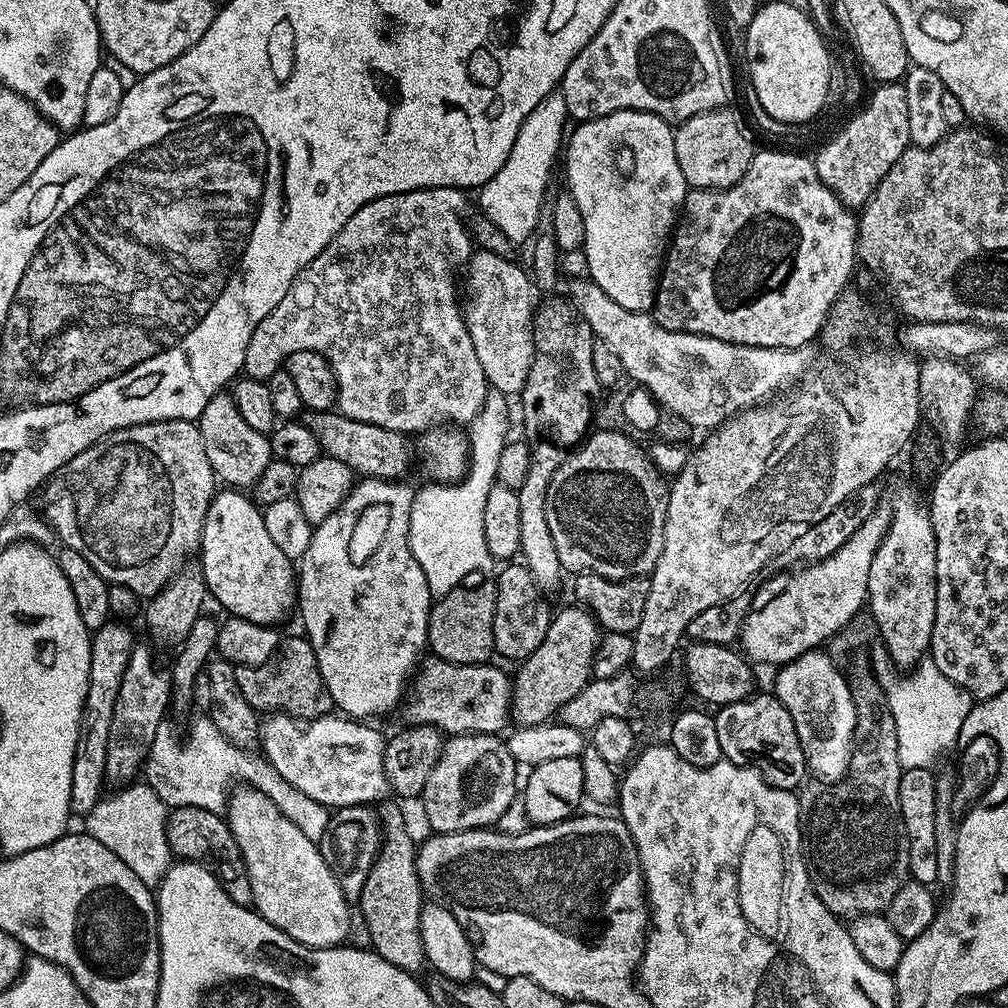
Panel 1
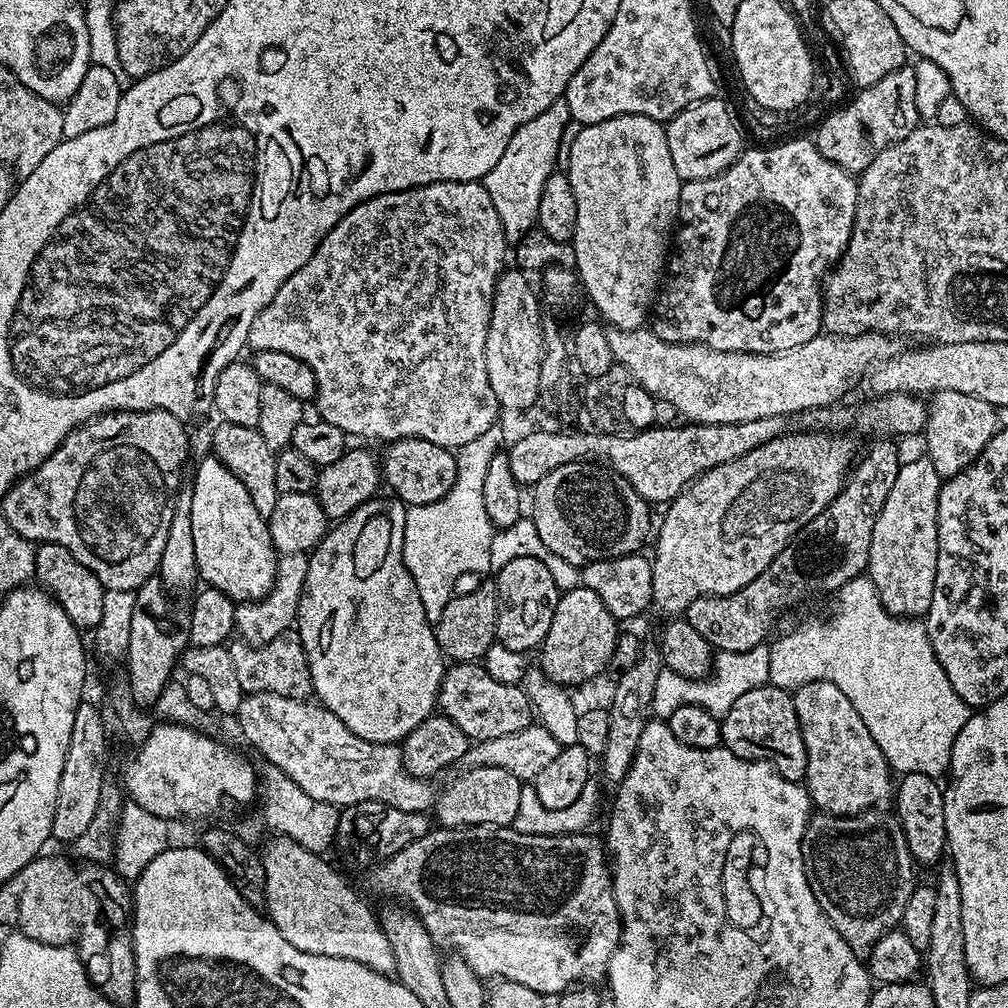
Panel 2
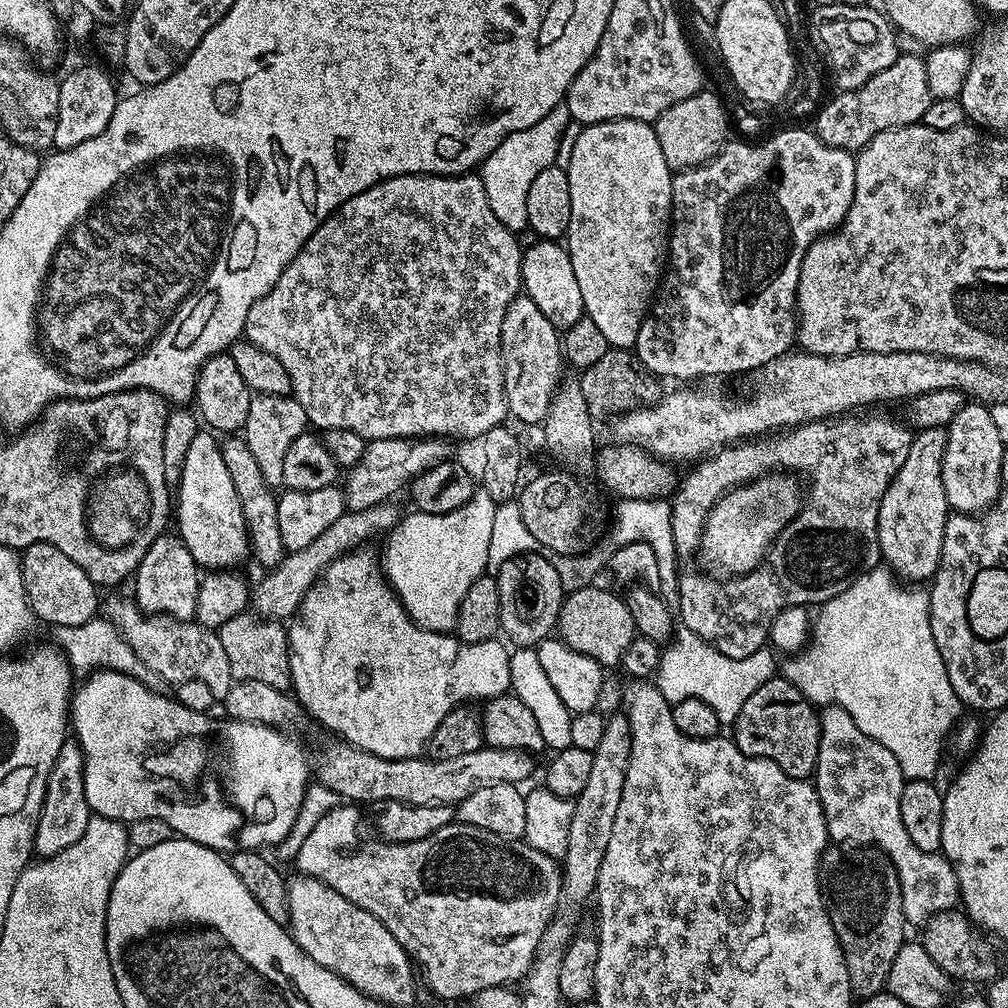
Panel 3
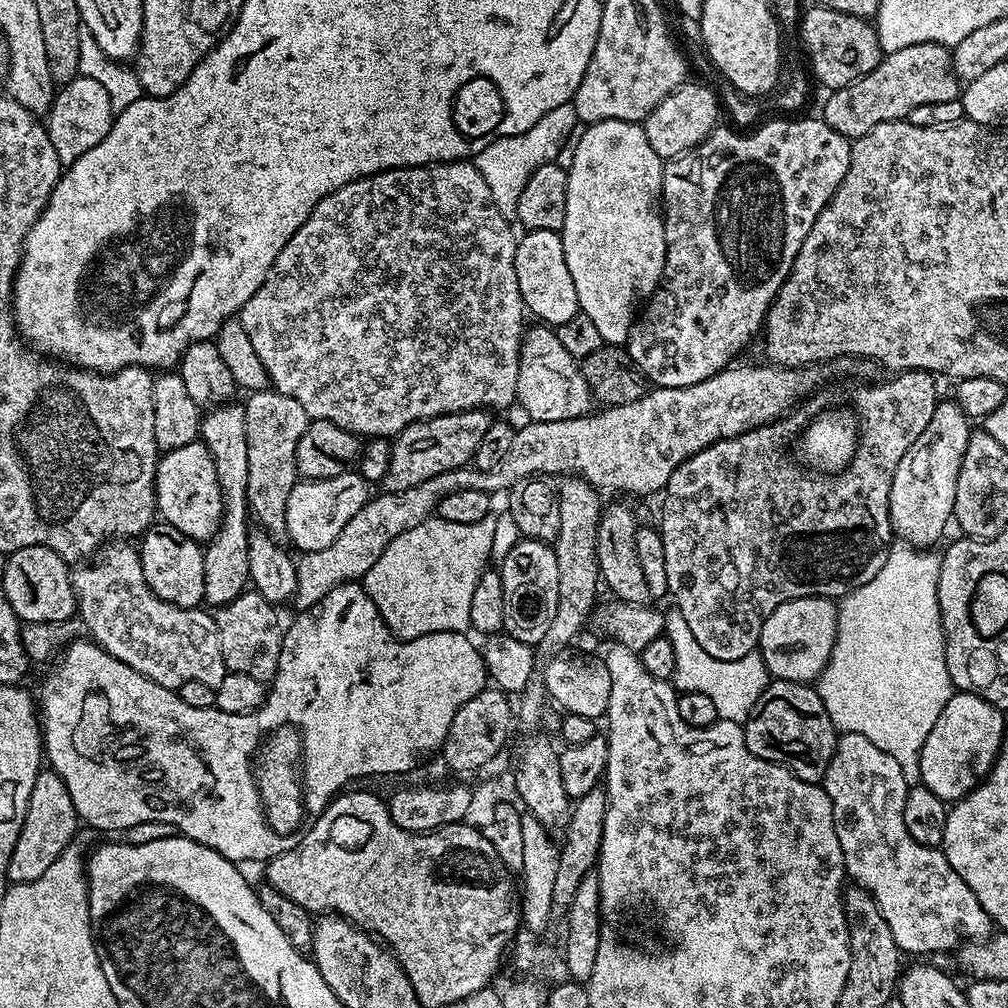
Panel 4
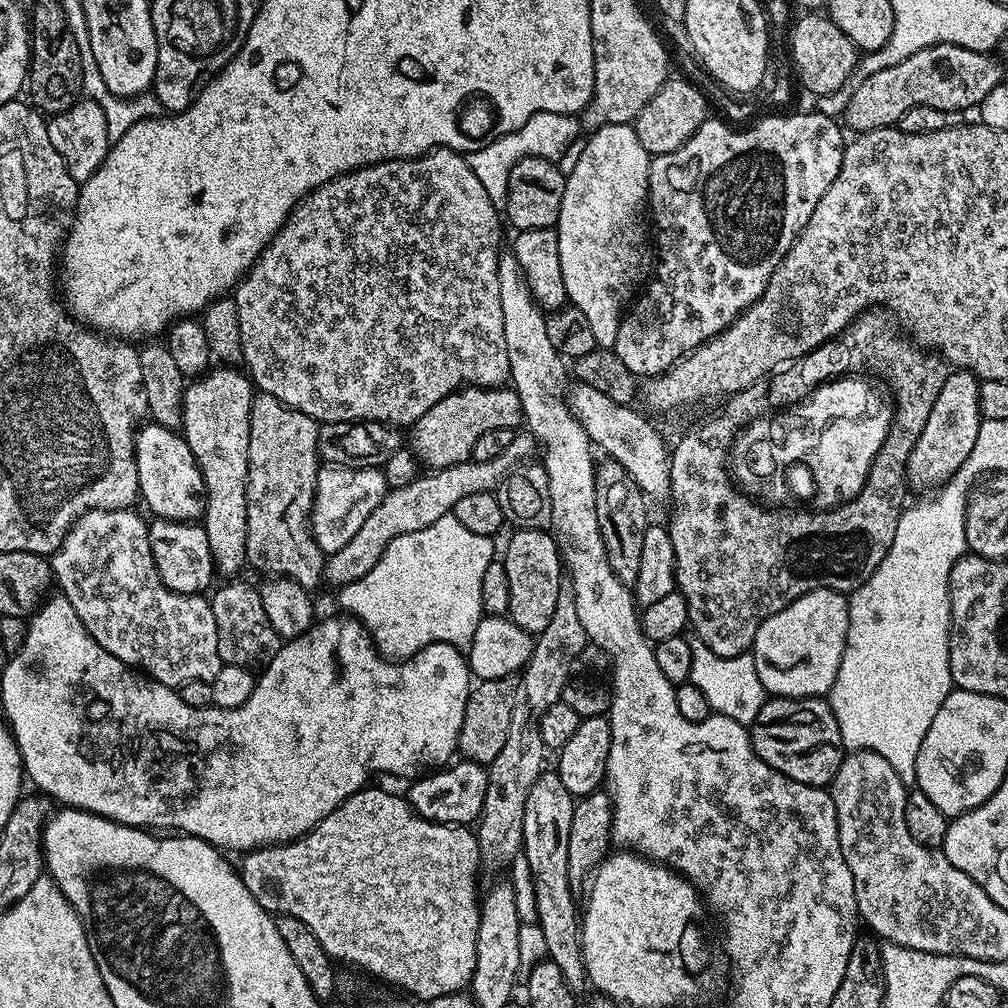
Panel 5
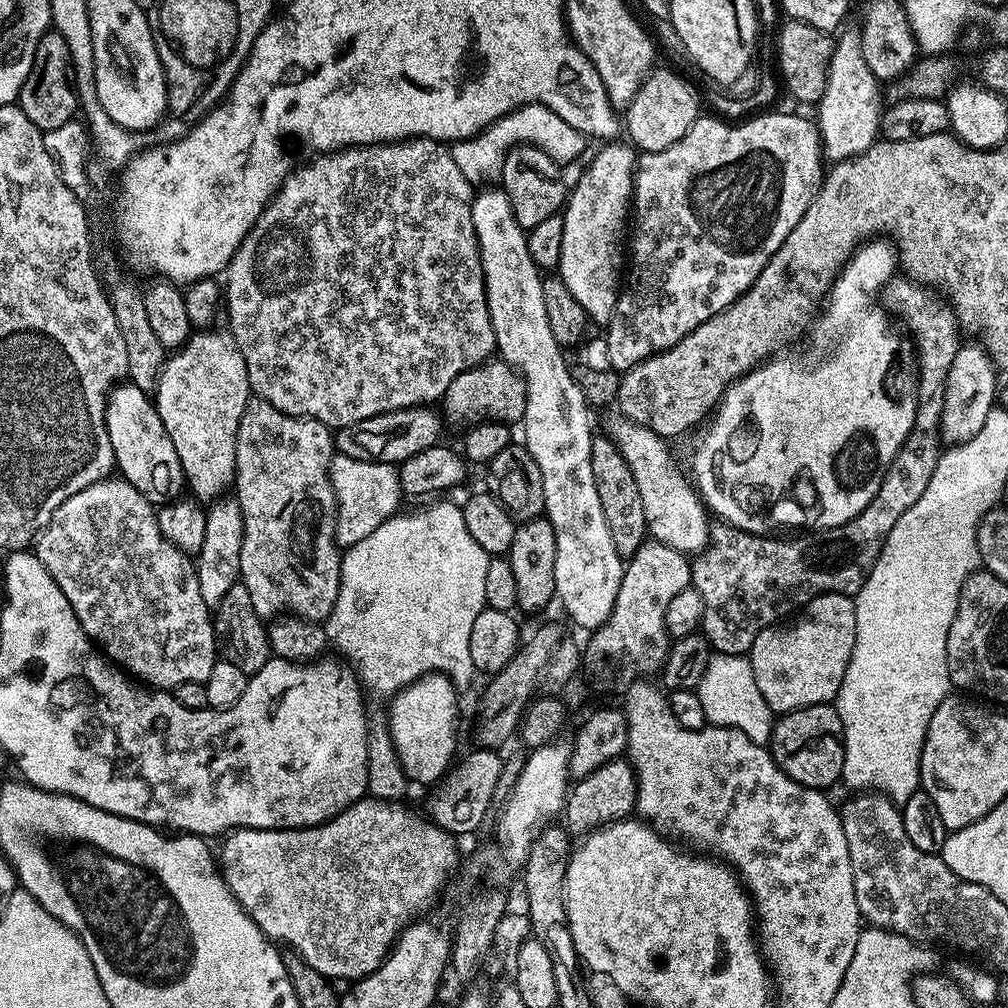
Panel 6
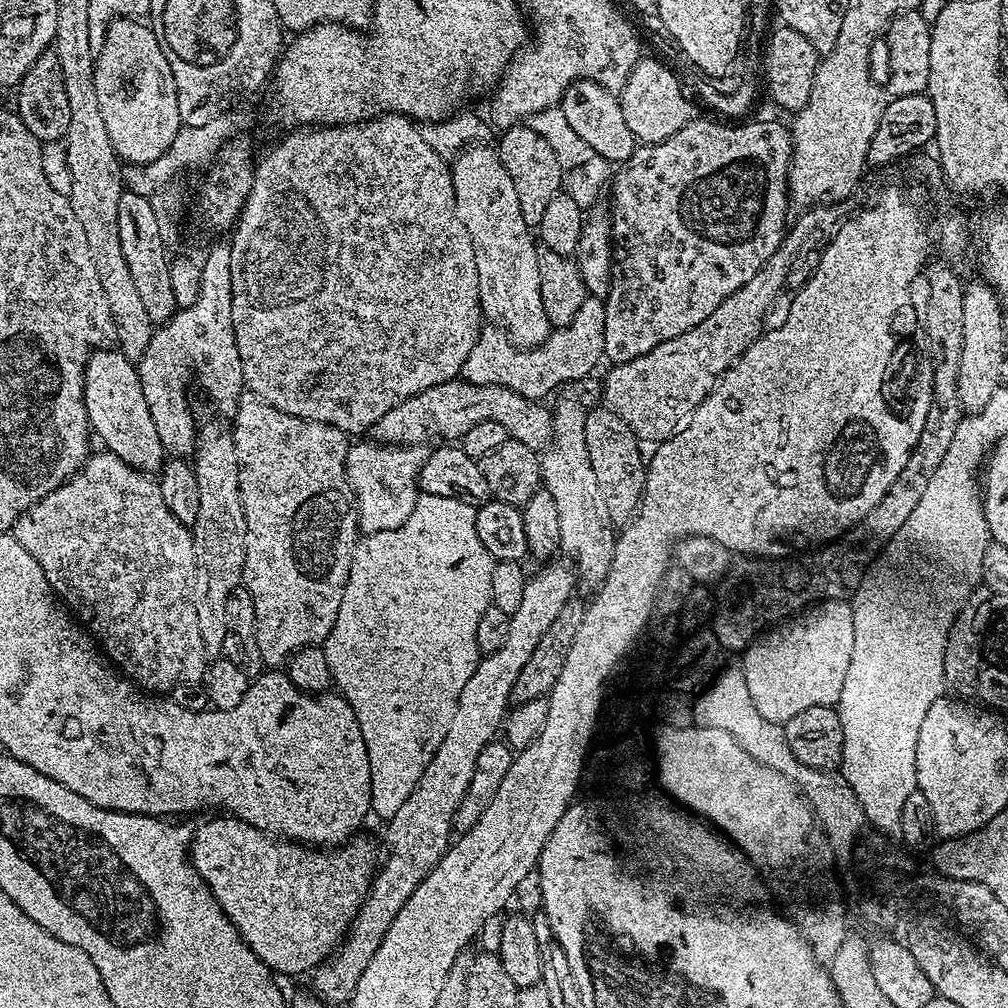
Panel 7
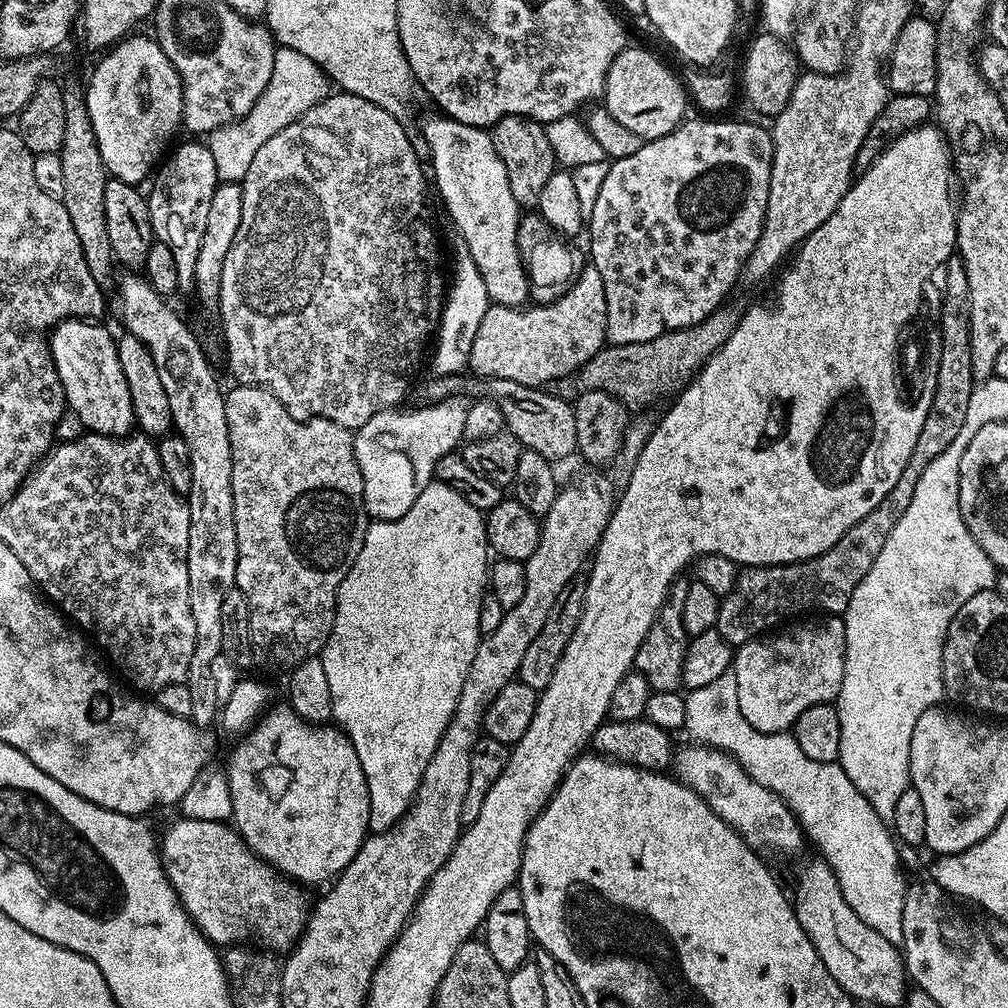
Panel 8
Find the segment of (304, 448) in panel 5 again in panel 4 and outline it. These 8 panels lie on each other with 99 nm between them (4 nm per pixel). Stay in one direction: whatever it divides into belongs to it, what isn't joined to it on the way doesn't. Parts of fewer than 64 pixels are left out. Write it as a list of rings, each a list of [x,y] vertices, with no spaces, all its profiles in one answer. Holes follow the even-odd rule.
[[[265,390],[263,392],[254,392],[247,397],[248,401],[243,401],[244,417],[246,418],[246,458],[248,459],[248,506],[251,515],[254,517],[255,523],[261,528],[265,528],[269,534],[274,537],[283,537],[286,533],[286,502],[290,499],[290,492],[294,490],[294,486],[298,483],[296,475],[296,455],[298,454],[298,438],[302,438],[302,434],[306,434],[310,423],[310,417],[306,414],[306,410],[302,410],[300,401],[290,398],[286,394],[275,390]]]

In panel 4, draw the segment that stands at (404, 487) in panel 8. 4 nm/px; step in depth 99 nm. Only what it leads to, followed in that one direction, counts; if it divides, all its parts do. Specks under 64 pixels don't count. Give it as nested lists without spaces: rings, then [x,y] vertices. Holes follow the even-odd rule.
[[[349,470],[346,474],[338,474],[334,478],[321,480],[301,479],[290,492],[290,499],[286,502],[286,536],[292,539],[291,547],[297,553],[322,550],[346,530],[346,522],[362,510],[370,499],[369,481],[365,480],[359,471]]]

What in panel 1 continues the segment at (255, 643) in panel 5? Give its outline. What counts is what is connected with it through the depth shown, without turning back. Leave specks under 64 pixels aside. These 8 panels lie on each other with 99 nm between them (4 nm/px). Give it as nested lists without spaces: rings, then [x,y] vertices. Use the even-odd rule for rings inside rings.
[[[300,634],[285,635],[276,648],[276,652],[270,658],[266,658],[266,662],[239,665],[236,669],[236,685],[238,690],[242,690],[242,698],[246,698],[246,702],[250,702],[250,706],[260,714],[287,712],[289,716],[297,718],[315,718],[331,713],[334,708],[332,695],[324,684],[320,673],[320,663],[312,649],[312,642]]]

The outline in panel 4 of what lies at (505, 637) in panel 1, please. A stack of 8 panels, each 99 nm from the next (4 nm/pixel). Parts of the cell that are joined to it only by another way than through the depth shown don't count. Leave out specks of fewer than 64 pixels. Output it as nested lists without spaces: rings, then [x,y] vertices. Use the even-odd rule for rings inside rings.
[[[521,538],[498,564],[504,595],[504,632],[536,646],[550,630],[558,609],[558,563],[551,543]]]

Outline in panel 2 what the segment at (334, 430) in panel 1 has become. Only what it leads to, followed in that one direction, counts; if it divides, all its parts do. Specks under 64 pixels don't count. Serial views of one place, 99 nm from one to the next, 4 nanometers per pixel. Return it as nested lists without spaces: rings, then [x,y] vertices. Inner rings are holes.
[[[410,438],[394,440],[382,452],[382,480],[393,488],[395,499],[401,505],[413,508],[426,506],[430,502],[438,502],[438,498],[446,498],[458,478],[456,452],[451,448],[434,446],[434,442],[426,442],[426,438]]]

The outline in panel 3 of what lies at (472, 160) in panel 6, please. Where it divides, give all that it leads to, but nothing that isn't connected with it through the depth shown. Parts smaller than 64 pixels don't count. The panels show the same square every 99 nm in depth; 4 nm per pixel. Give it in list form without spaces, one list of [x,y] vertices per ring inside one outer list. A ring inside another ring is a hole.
[[[561,102],[554,106],[554,110],[550,110],[550,114],[546,114],[546,118],[534,122],[534,126],[526,126],[526,130],[518,130],[506,137],[480,165],[478,175],[482,186],[486,186],[490,210],[494,210],[498,222],[502,222],[502,226],[506,226],[510,231],[520,234],[528,228],[526,194],[530,194],[534,178],[538,178],[542,170],[555,165],[562,134],[571,119],[567,103]]]

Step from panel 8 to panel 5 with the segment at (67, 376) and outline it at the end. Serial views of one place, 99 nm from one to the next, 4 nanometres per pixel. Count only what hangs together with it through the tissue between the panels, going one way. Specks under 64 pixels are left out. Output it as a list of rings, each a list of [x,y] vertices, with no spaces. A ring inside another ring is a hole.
[[[148,422],[136,434],[136,465],[140,496],[161,520],[196,522],[204,514],[204,479],[183,435],[171,427]]]

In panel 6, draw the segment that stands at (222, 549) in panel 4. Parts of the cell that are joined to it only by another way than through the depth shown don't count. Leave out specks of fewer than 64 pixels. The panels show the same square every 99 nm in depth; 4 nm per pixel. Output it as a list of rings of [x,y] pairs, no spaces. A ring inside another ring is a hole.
[[[193,331],[188,341],[165,359],[154,389],[154,403],[166,434],[170,434],[170,442],[174,442],[174,450],[178,450],[178,462],[182,462],[187,491],[201,502],[215,501],[227,493],[224,492],[227,488],[229,491],[233,487],[236,479],[238,426],[252,392],[246,358],[242,358],[242,350],[238,350],[231,331],[216,331]]]

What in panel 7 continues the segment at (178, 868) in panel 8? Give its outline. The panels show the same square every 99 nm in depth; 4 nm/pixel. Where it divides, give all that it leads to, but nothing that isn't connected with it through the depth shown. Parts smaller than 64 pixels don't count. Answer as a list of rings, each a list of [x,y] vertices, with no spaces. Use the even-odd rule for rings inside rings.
[[[220,814],[217,820],[208,820],[201,828],[197,827],[192,834],[190,845],[190,863],[196,873],[204,880],[204,885],[212,891],[212,896],[218,902],[218,906],[226,914],[229,922],[236,927],[240,937],[252,948],[252,952],[258,959],[273,973],[281,972],[284,976],[296,976],[299,972],[311,973],[320,964],[324,963],[337,948],[340,947],[343,939],[352,926],[352,919],[360,911],[360,903],[368,892],[369,883],[374,875],[374,860],[372,864],[372,848],[364,840],[352,840],[341,843],[333,852],[319,852],[319,847],[305,846],[300,842],[285,842],[280,838],[273,838],[269,833],[258,830],[255,824],[242,822],[239,816],[231,814]]]

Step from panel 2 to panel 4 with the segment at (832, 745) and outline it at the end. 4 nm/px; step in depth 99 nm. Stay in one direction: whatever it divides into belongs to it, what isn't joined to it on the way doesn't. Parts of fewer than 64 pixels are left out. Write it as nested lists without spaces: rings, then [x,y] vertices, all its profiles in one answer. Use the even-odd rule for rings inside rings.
[[[843,733],[836,741],[834,758],[830,758],[830,766],[824,775],[822,787],[830,798],[830,806],[834,810],[834,834],[838,834],[838,846],[842,846],[844,871],[851,879],[852,876],[856,879],[853,881],[859,887],[865,888],[871,894],[874,902],[878,902],[878,910],[882,910],[882,916],[886,918],[886,926],[890,926],[890,934],[894,934],[894,942],[899,946],[901,953],[913,952],[916,958],[924,958],[935,953],[948,954],[961,942],[984,942],[993,935],[994,925],[992,919],[986,914],[986,910],[982,910],[982,902],[978,902],[978,898],[974,898],[974,890],[970,890],[970,886],[966,886],[966,882],[962,882],[962,878],[958,878],[954,866],[950,866],[950,862],[946,862],[943,851],[940,848],[927,848],[914,842],[914,838],[910,838],[910,830],[906,830],[906,822],[902,822],[902,806],[906,806],[906,794],[910,786],[903,777],[902,766],[898,766],[898,762],[894,762],[894,758],[890,758],[890,754],[886,754],[886,750],[878,750],[878,746],[874,746],[874,742],[870,742],[870,738],[862,738],[862,734]]]

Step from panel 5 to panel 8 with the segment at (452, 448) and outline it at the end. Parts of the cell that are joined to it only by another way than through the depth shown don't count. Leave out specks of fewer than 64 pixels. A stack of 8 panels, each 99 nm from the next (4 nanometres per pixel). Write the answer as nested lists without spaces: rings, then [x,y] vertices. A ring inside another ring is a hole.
[[[591,266],[581,267],[576,273],[576,281],[558,298],[549,304],[533,303],[532,308],[521,306],[511,308],[505,304],[489,303],[486,314],[482,314],[482,323],[478,325],[478,334],[474,334],[474,346],[470,346],[467,367],[473,368],[483,378],[509,380],[522,386],[544,388],[554,378],[562,378],[579,373],[580,367],[594,354],[606,346],[606,286],[602,286],[602,274]]]

